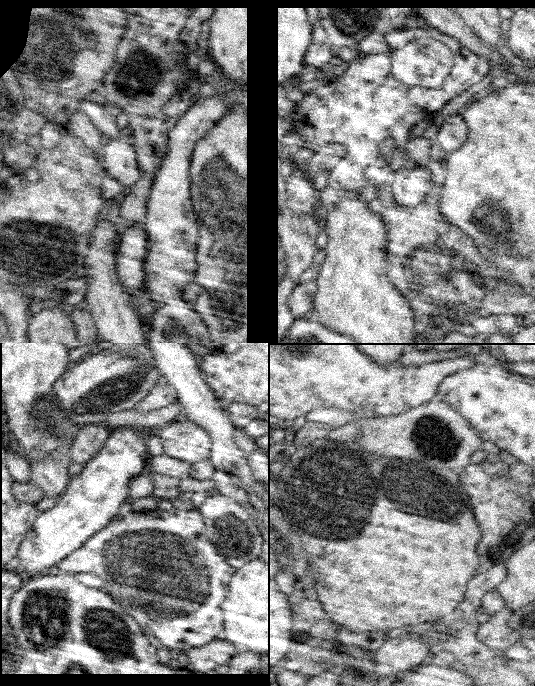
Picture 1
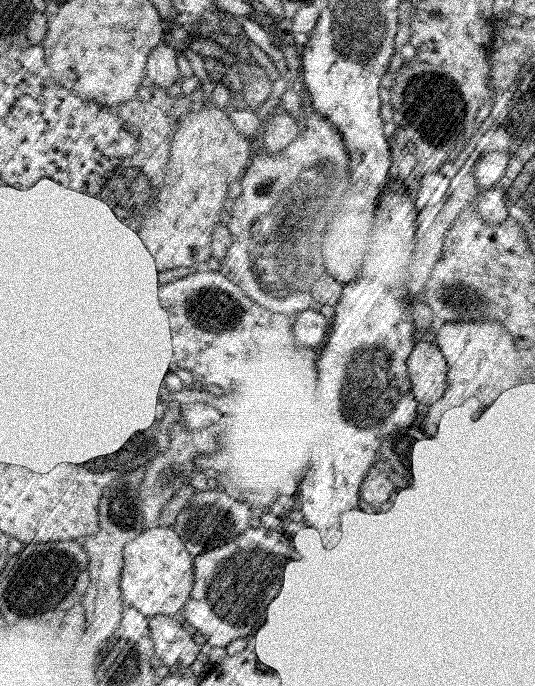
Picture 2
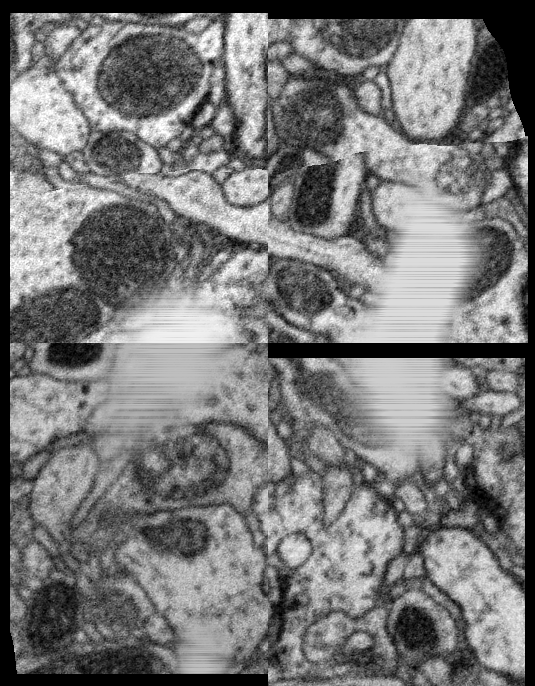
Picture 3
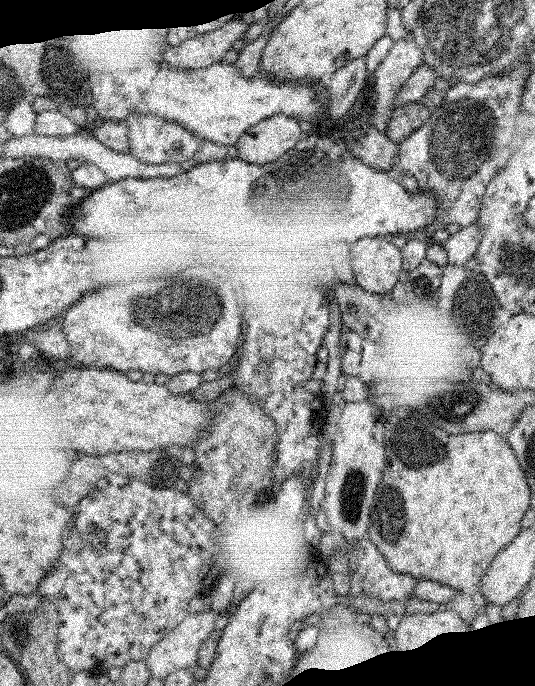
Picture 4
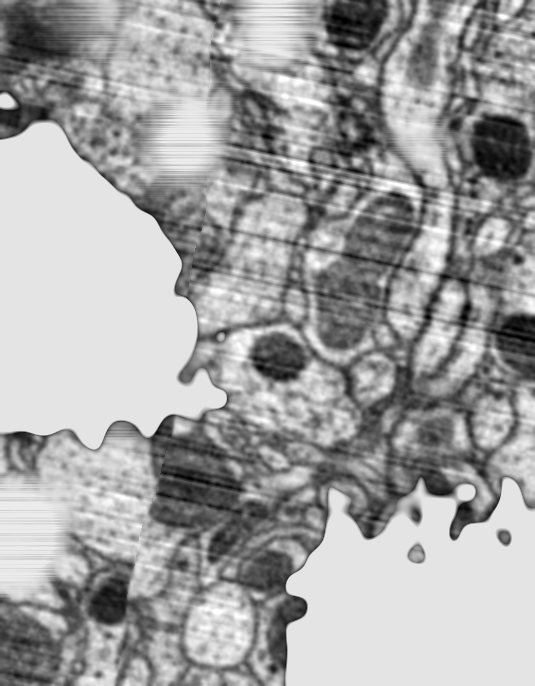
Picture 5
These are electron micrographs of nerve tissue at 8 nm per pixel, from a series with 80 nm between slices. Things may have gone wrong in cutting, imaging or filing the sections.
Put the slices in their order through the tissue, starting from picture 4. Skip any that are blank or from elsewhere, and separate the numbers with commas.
4, 2, 5, 1, 3

